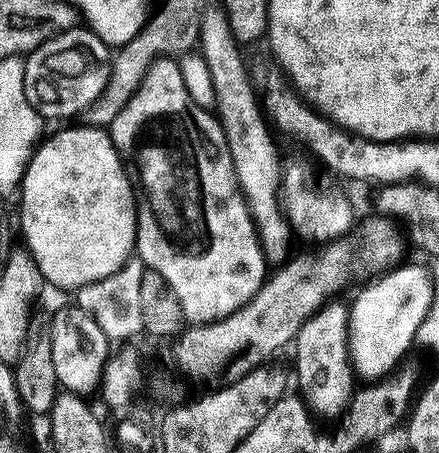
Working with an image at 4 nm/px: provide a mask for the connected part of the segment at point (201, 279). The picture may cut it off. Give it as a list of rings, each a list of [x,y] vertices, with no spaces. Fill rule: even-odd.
[[[161,58],[152,64],[146,78],[142,80],[142,86],[138,86],[134,98],[130,98],[130,102],[126,102],[122,114],[118,114],[118,118],[114,118],[114,122],[110,126],[110,135],[113,146],[120,153],[120,158],[124,162],[128,179],[132,181],[132,190],[136,194],[135,251],[138,253],[139,259],[143,260],[151,271],[162,274],[162,278],[166,278],[170,290],[174,290],[174,294],[182,306],[185,321],[199,326],[201,324],[212,324],[216,320],[224,320],[230,314],[234,314],[234,310],[241,308],[257,292],[266,279],[264,249],[260,247],[256,224],[245,196],[240,191],[234,162],[231,161],[230,150],[227,148],[226,138],[224,137],[223,126],[209,109],[198,106],[198,102],[194,102],[194,98],[190,98],[190,90],[186,90],[186,82],[182,82],[180,66],[175,59]]]

